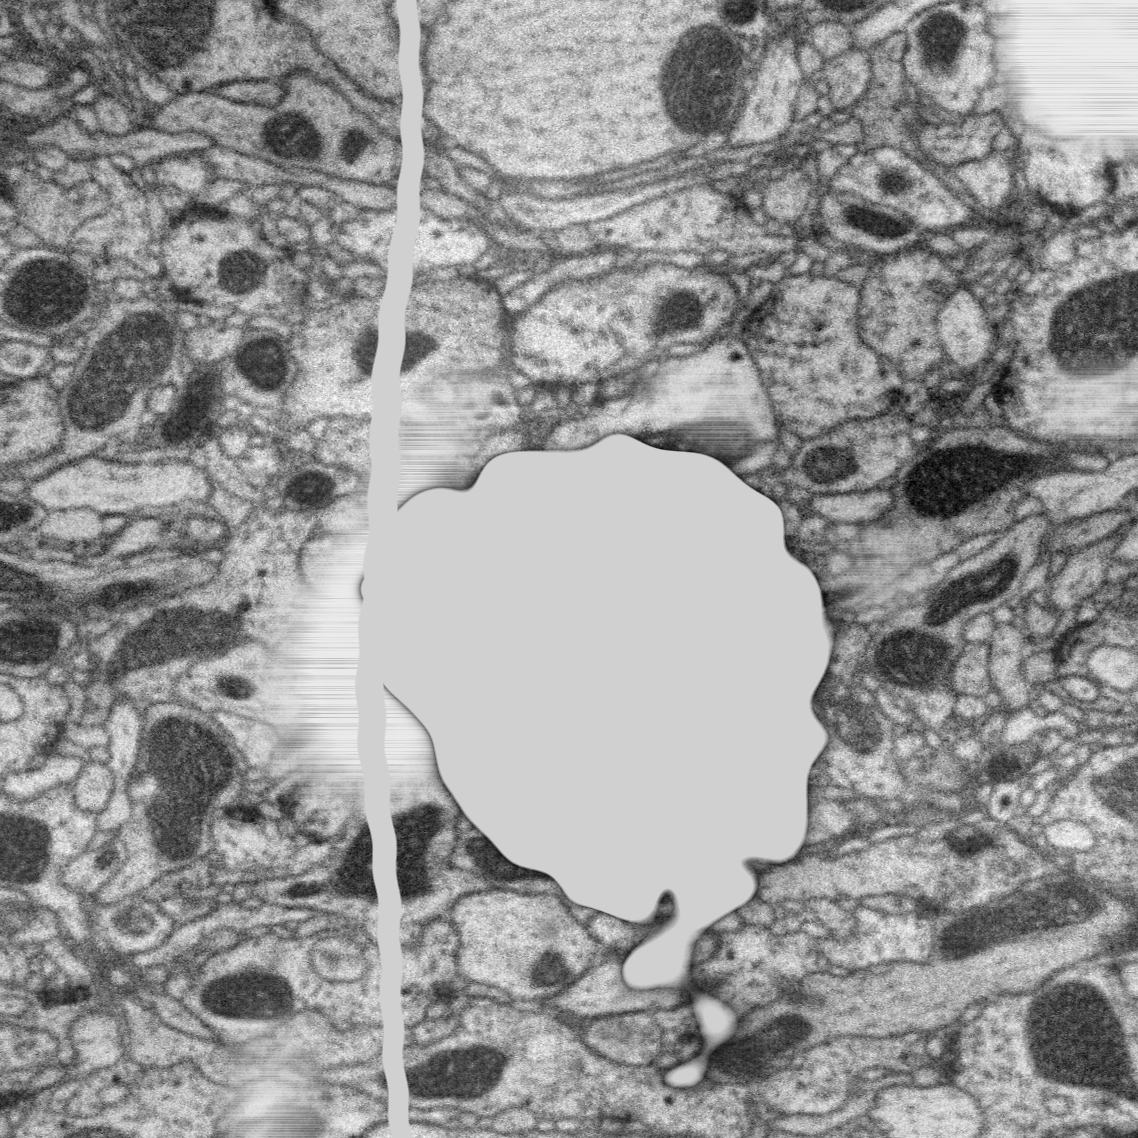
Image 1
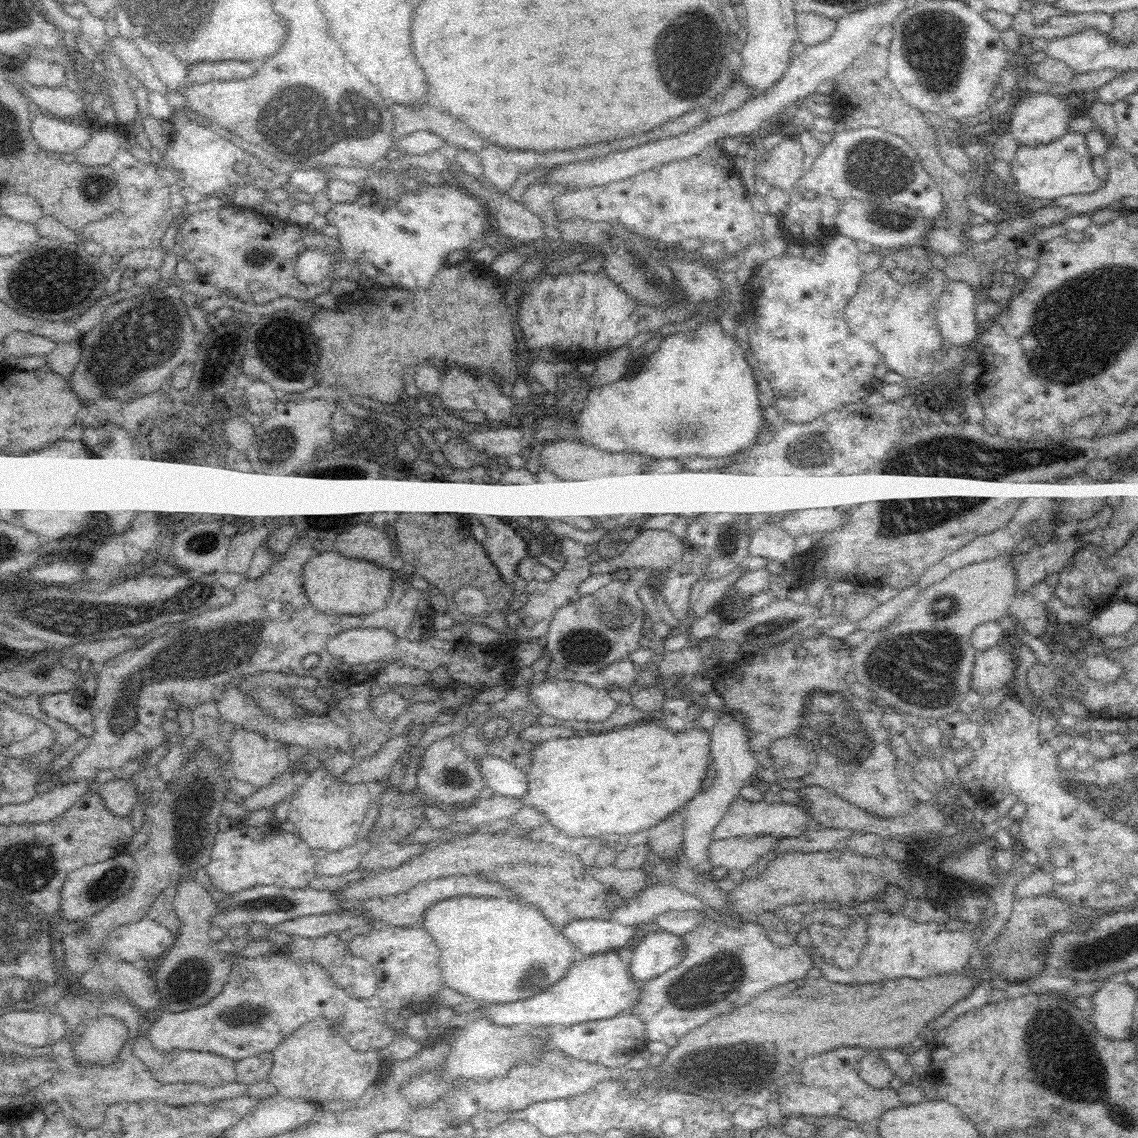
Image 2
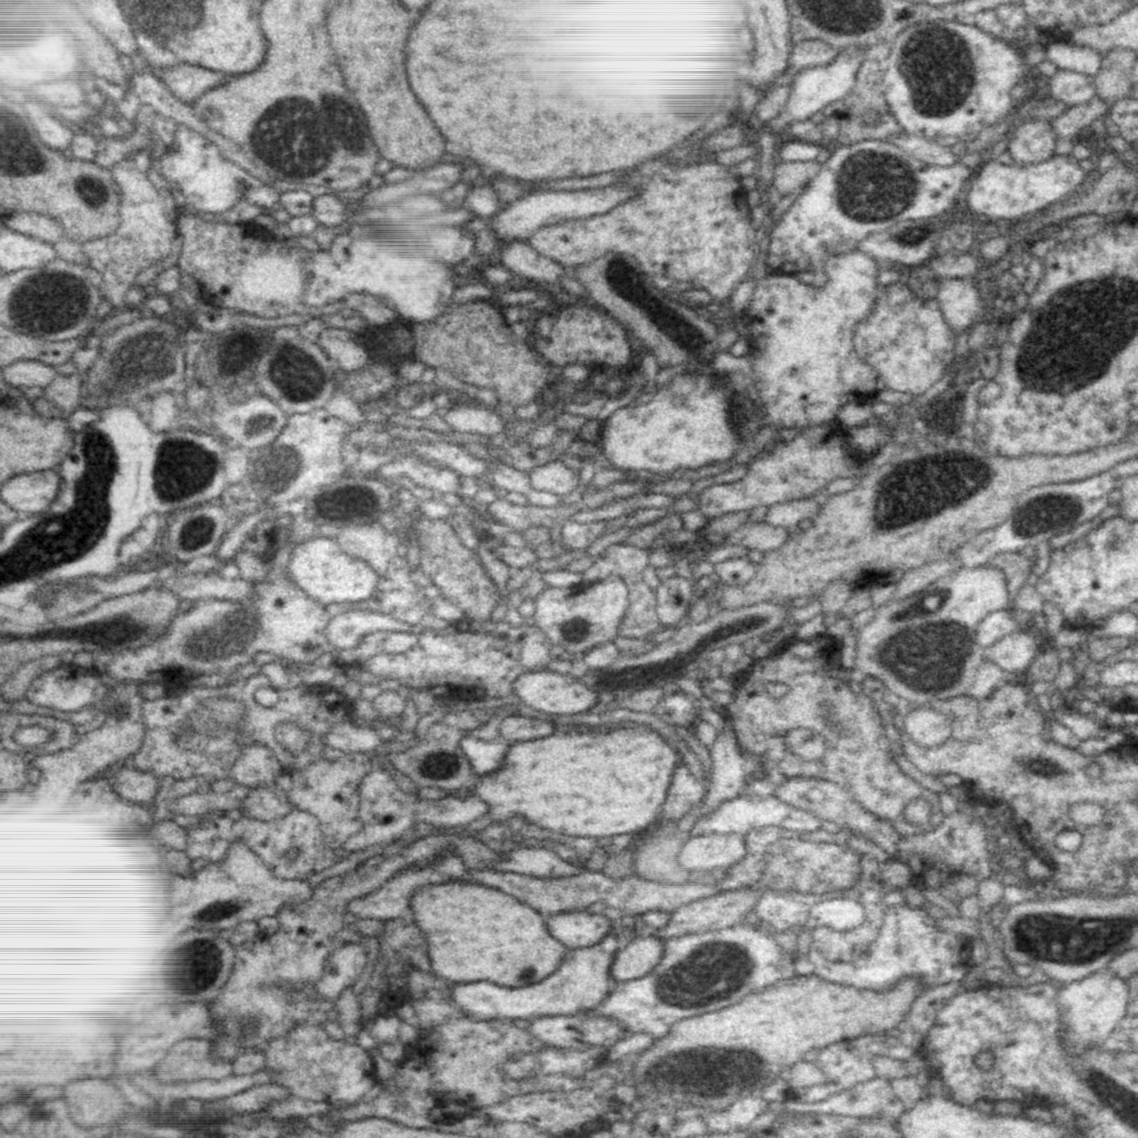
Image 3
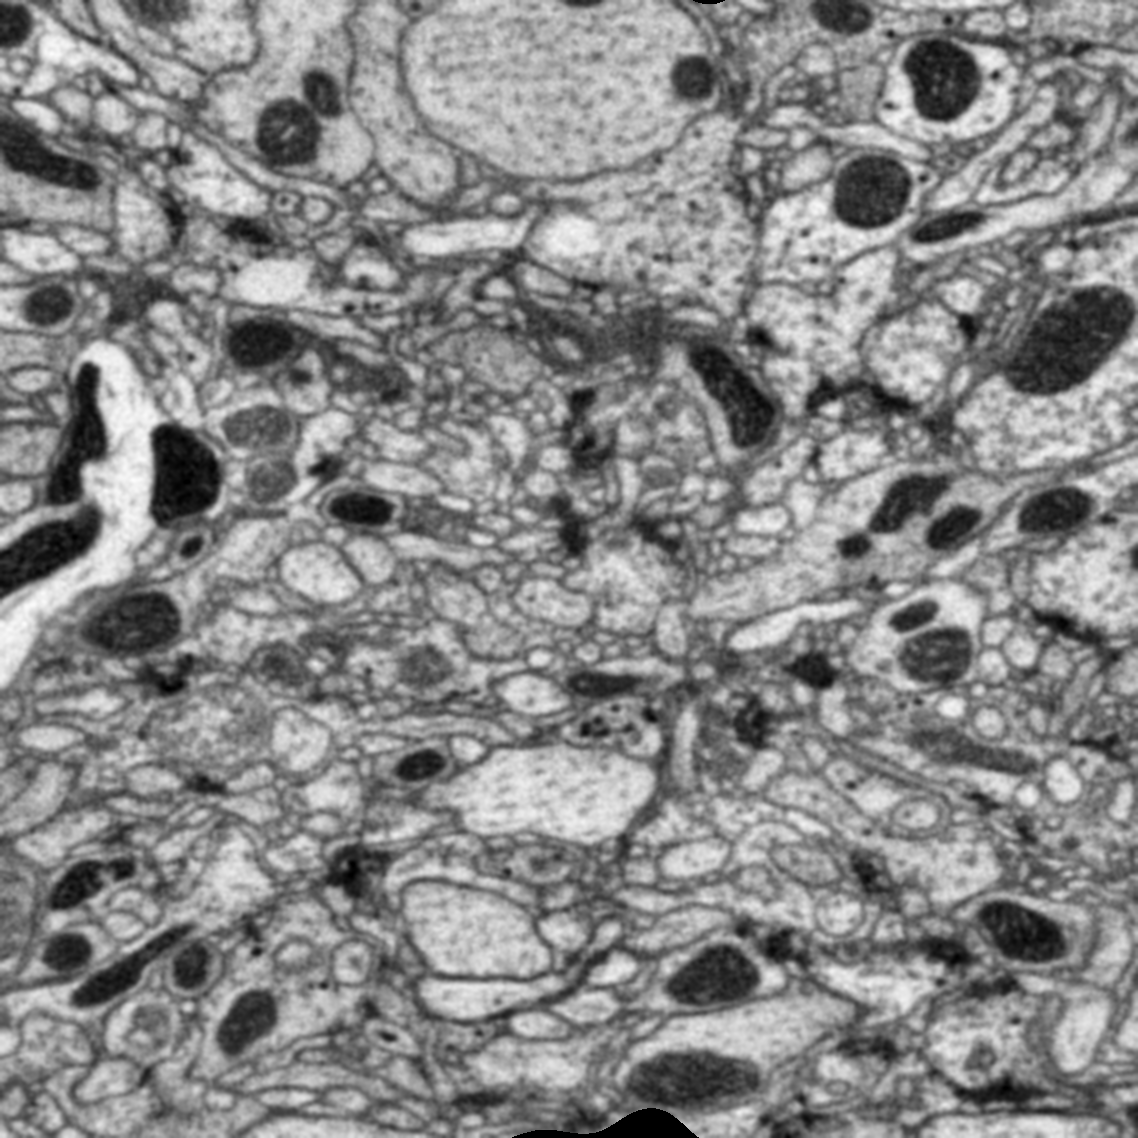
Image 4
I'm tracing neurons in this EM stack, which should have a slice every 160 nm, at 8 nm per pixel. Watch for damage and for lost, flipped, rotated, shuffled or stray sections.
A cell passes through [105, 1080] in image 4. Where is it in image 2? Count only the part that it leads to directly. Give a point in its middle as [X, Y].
[268, 997]

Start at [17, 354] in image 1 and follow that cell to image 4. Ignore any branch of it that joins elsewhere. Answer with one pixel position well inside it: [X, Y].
[30, 380]

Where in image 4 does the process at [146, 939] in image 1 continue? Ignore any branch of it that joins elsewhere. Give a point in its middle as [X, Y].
[123, 927]

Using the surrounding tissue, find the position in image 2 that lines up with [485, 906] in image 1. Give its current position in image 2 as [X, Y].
[475, 915]

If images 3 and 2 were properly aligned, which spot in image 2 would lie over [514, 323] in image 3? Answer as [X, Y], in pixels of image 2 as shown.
[514, 301]

